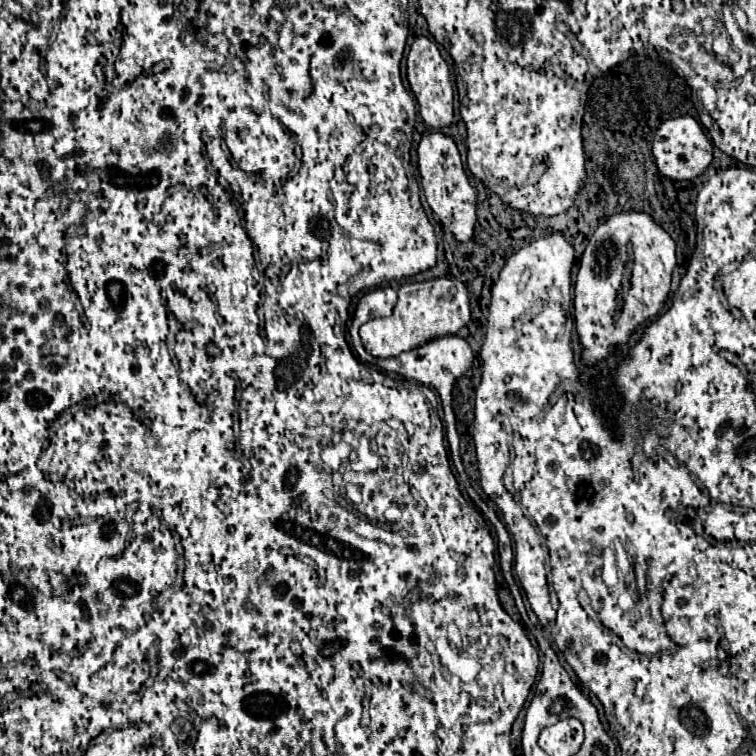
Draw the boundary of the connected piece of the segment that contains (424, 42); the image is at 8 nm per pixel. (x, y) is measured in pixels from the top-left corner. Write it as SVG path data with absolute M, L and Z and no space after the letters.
M417 38L407 56L407 80L409 86L419 102L419 114L421 118L433 126L433 128L443 128L449 126L453 120L453 84L451 84L451 74L449 66L443 60L439 48L429 40L429 38Z

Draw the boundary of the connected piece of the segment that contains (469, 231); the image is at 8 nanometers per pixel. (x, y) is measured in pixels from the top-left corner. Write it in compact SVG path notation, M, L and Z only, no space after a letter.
M443 132L425 134L419 142L417 154L419 154L421 186L431 210L435 212L439 222L455 234L458 241L472 240L476 223L477 194L463 170L463 162L455 142Z

